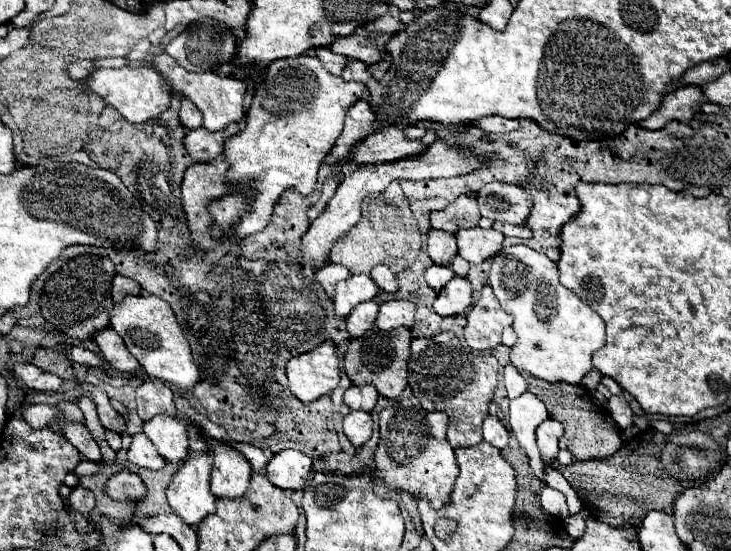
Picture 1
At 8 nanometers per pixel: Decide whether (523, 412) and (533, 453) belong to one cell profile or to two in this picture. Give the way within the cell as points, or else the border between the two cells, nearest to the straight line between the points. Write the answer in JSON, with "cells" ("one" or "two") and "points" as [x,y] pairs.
{"cells":"one","points":[[527,433]]}

